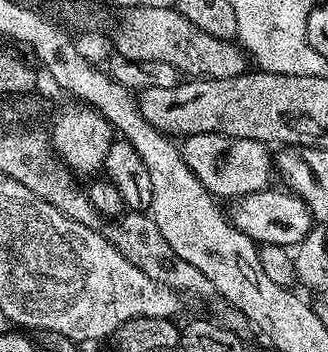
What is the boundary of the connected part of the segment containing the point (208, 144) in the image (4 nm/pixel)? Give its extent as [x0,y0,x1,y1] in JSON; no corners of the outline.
[180,133,276,201]

